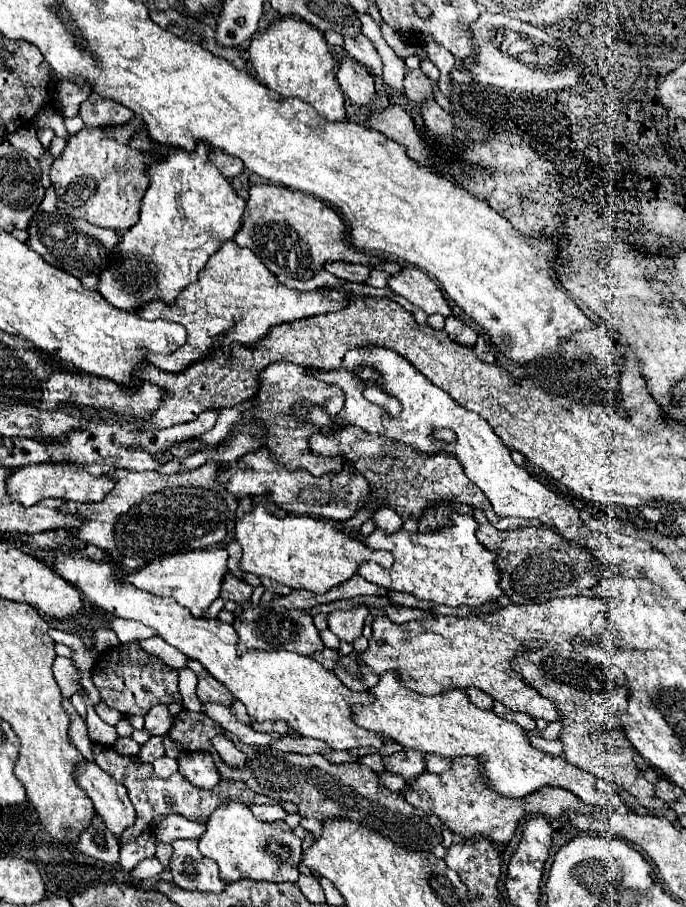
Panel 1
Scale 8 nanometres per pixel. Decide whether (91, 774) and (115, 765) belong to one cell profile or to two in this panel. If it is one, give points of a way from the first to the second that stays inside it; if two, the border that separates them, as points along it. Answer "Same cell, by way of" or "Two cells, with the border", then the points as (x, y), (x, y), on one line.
Two cells, with the border (95, 762), (100, 768), (104, 769), (104, 772), (110, 774), (116, 782), (122, 783), (136, 811), (134, 825), (128, 828), (119, 839)

